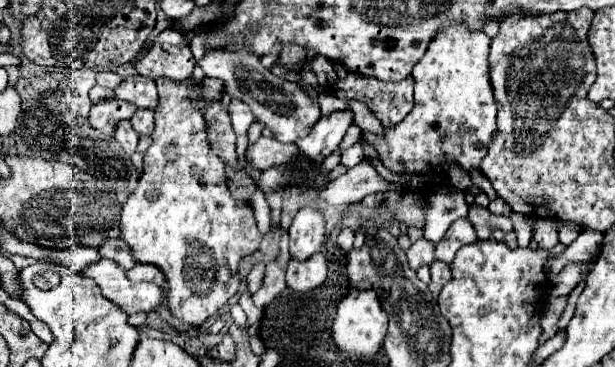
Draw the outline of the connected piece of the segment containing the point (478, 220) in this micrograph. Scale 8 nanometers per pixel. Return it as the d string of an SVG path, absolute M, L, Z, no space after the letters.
M471 205L471 207L469 207L469 221L473 223L479 239L489 239L489 237L491 237L491 231L493 231L495 227L499 227L499 229L503 229L503 231L511 231L511 229L513 229L513 223L511 223L509 217L505 217L505 215L495 215L495 213L491 213L489 209L479 207L479 205Z

